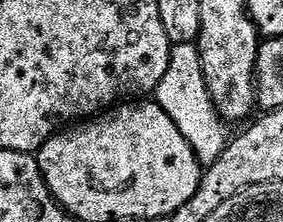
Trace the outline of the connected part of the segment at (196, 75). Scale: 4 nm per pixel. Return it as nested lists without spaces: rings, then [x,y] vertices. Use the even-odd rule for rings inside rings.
[[[194,44],[172,45],[169,67],[159,83],[158,92],[160,94],[156,96],[156,104],[177,123],[181,135],[185,135],[185,139],[195,150],[195,158],[199,160],[200,166],[206,167],[213,164],[227,148],[229,136],[227,137],[226,131],[223,130],[225,122],[215,110],[215,105],[207,91],[203,64],[199,50]]]

